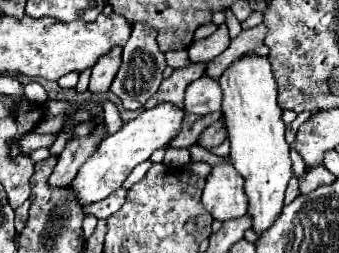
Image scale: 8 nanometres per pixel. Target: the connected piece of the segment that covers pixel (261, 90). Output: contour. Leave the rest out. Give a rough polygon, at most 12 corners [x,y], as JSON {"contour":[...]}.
{"contour":[[268,58],[220,76],[230,160],[260,236],[294,174]]}

